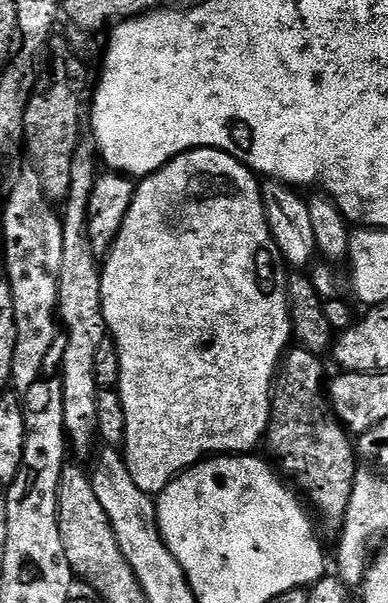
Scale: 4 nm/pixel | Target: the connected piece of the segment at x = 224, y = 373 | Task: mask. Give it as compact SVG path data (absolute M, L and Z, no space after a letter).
M188 150L186 154L181 154L177 158L173 158L167 163L162 170L157 170L151 175L140 179L137 195L131 204L131 208L127 212L127 220L123 222L123 228L119 232L119 236L115 240L115 244L109 249L107 257L101 266L101 307L103 308L103 316L105 317L105 329L108 337L117 346L119 352L119 380L115 387L118 394L123 400L123 412L127 416L127 436L123 447L123 457L127 468L131 472L131 476L135 480L135 484L139 484L139 488L143 488L143 492L147 492L150 496L156 496L162 490L167 488L167 484L173 481L177 475L188 470L190 466L196 466L198 462L210 456L228 456L230 454L248 454L256 451L256 446L262 445L263 439L266 437L269 428L269 416L273 412L273 400L275 397L275 379L279 374L279 367L282 365L283 359L290 349L291 343L294 341L293 332L293 310L289 307L289 280L290 271L287 269L287 263L281 256L281 250L277 246L277 241L273 239L273 233L269 227L269 217L265 211L265 195L263 186L258 175L254 174L248 166L244 166L242 162L235 156L231 156L222 150Z

